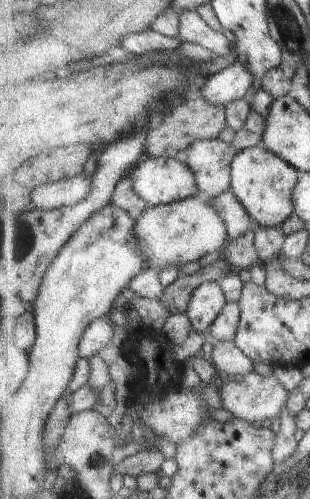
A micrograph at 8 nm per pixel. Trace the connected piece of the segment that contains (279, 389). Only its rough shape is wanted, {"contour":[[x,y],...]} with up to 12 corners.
{"contour":[[253,371],[228,378],[223,408],[257,424],[281,416],[290,392]]}

